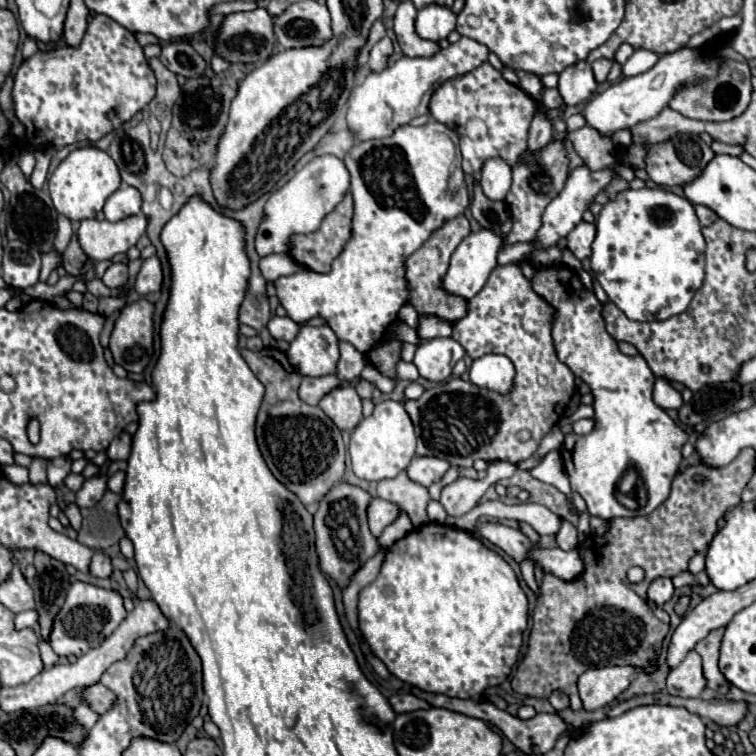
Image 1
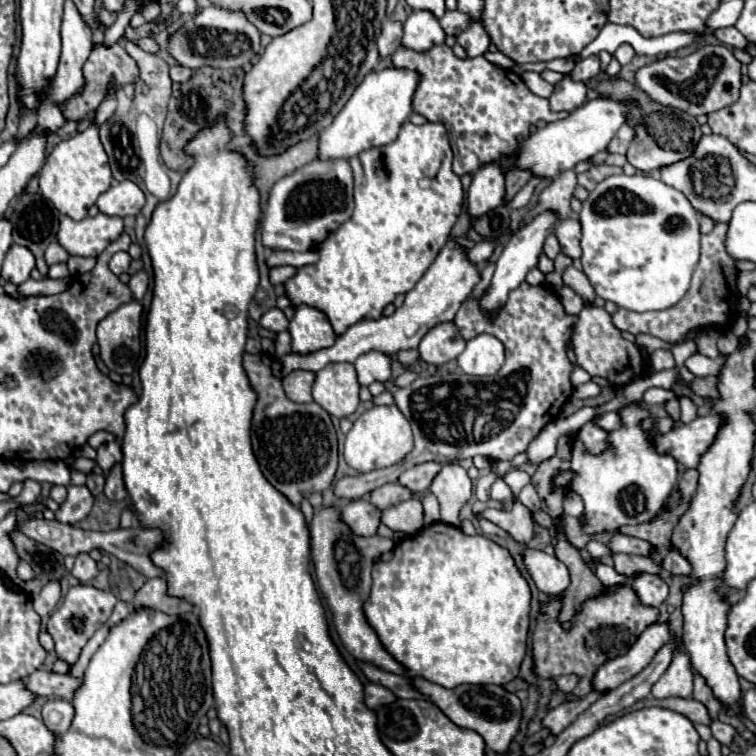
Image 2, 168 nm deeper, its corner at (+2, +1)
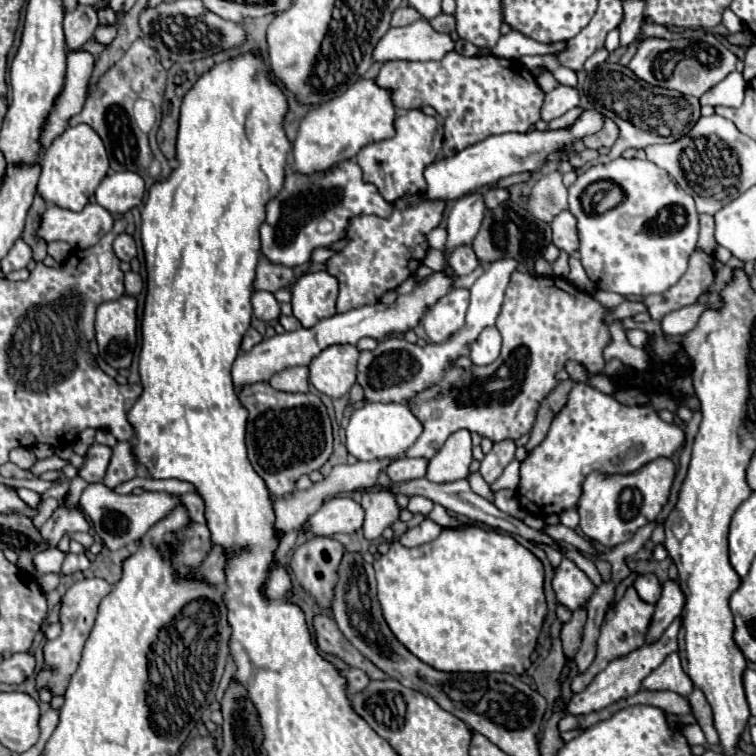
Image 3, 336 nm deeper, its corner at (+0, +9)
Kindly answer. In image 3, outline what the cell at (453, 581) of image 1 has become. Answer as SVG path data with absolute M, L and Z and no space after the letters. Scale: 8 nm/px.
M469 527L465 531L455 531L455 529L445 529L435 541L419 545L419 547L411 547L405 549L399 541L391 543L389 553L377 557L373 561L373 569L375 569L375 577L377 577L377 595L379 595L379 603L383 609L383 617L389 625L389 629L393 631L393 635L421 661L425 661L427 665L439 669L439 671L463 671L463 673L493 673L493 671L501 671L501 673L511 673L511 675L523 675L529 665L531 665L531 653L537 645L543 621L547 617L547 601L545 601L545 593L543 593L543 579L545 579L545 569L543 563L523 545L519 545L511 535L507 533L497 533L497 531L483 531L477 527Z

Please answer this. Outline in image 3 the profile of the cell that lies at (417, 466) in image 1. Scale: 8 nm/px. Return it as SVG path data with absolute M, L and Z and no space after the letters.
M395 459L387 465L387 477L391 481L405 481L405 479L417 479L425 477L427 471L427 459Z

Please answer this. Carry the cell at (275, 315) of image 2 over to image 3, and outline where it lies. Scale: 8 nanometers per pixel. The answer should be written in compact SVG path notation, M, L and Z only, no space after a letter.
M253 291L251 307L253 315L261 321L273 321L279 317L279 303L269 291Z

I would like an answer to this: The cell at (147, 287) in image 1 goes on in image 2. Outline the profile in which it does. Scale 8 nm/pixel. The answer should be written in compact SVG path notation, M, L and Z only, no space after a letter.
M139 271L139 273L135 273L133 277L131 277L131 281L129 281L129 289L133 291L133 295L135 295L135 299L143 299L143 295L145 295L145 291L147 291L147 287L149 287L149 275L147 275L147 271Z

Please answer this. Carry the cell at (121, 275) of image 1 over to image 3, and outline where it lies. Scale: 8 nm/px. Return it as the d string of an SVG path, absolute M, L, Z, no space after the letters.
M127 233L117 235L117 239L113 241L113 251L115 251L115 255L121 261L131 261L137 255L137 251L135 251L135 239L131 235L127 235Z

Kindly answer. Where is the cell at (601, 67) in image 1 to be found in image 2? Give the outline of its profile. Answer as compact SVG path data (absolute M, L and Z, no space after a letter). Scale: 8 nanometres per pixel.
M587 57L587 59L581 59L575 69L571 71L571 77L577 79L577 81L587 81L591 77L597 77L601 73L601 63L599 63L599 57Z

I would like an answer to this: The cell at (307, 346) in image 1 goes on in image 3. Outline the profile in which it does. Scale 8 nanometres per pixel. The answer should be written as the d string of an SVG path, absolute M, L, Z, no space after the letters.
M327 271L305 273L293 285L293 315L303 327L313 327L321 317L335 315L339 281Z

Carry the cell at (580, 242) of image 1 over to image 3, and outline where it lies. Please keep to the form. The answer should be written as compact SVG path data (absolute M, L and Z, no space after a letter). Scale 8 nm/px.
M561 211L553 221L553 245L559 247L561 251L567 251L569 255L579 249L579 239L577 239L577 227L575 227L575 217L569 211Z

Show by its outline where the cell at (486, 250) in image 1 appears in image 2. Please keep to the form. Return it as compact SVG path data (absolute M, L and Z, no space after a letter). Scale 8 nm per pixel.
M449 239L445 247L439 251L437 259L431 263L431 267L425 271L425 275L417 281L417 285L405 295L403 307L399 307L391 317L381 317L377 321L359 321L357 325L349 327L341 337L335 339L335 345L329 349L315 351L311 355L285 355L273 361L273 371L279 377L285 377L291 369L309 369L317 373L327 363L333 361L349 361L353 363L359 355L375 349L385 353L397 353L401 349L417 349L419 341L425 337L427 331L431 331L437 323L451 323L461 303L471 295L473 287L481 281L481 273L477 263L473 263L465 255L465 247L457 241Z

